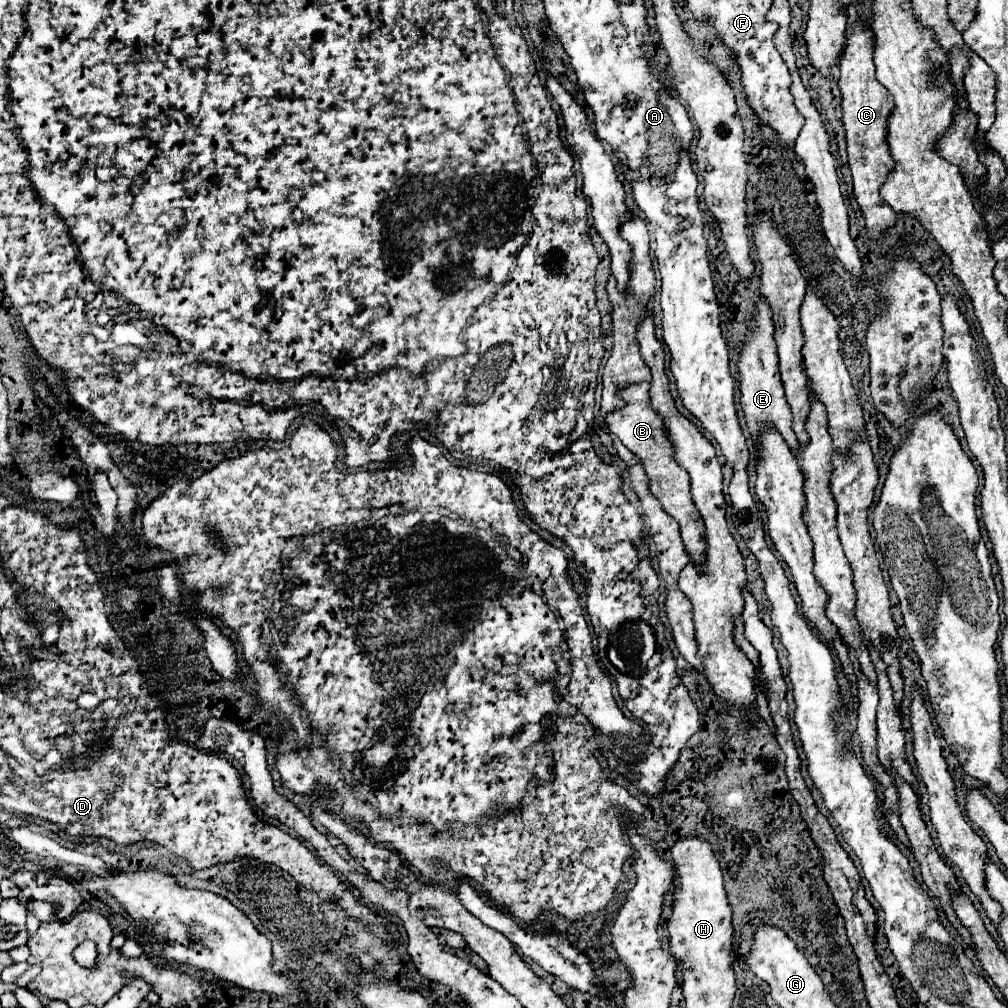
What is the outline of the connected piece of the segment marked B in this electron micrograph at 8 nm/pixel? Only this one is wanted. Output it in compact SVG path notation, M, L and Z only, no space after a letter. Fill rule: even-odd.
M632 385L632 389L624 389L624 397L628 397L628 405L626 409L620 409L620 413L612 413L612 417L608 417L608 431L618 437L642 461L650 481L650 491L656 495L656 499L660 499L664 511L668 511L680 523L686 551L700 569L706 561L704 549L708 547L704 539L704 521L690 495L688 471L682 469L674 459L674 447L664 429L664 417L650 409L650 385Z

